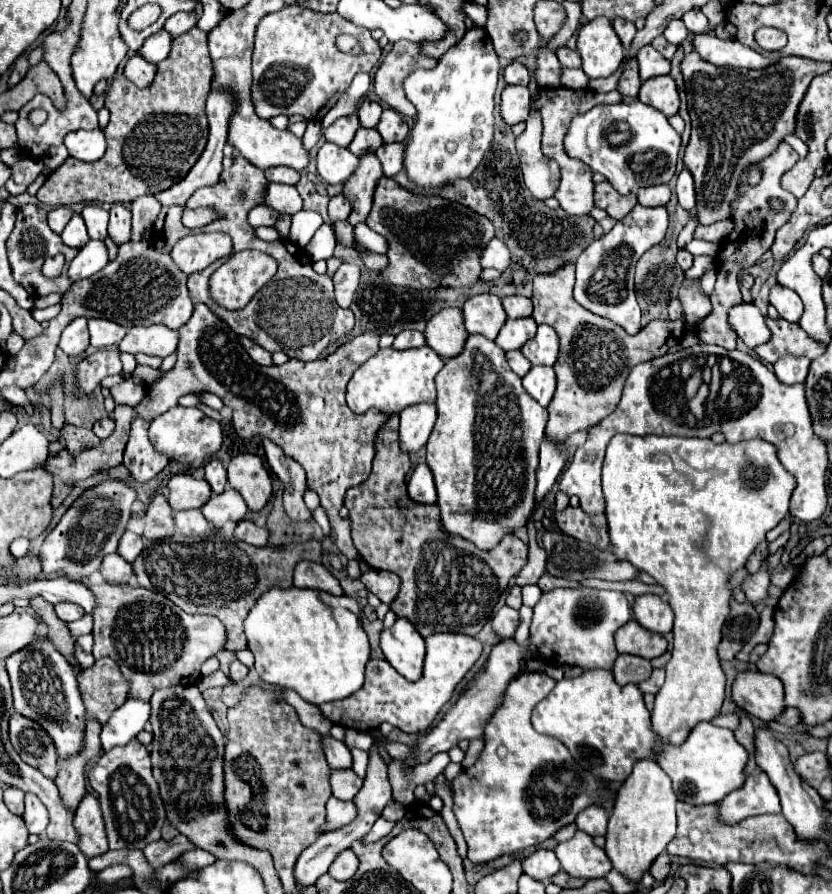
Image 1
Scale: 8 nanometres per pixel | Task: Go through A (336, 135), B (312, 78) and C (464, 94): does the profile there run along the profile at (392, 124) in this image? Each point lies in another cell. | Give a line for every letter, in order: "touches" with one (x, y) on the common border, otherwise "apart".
A: apart
B: apart
C: touches (407, 136)

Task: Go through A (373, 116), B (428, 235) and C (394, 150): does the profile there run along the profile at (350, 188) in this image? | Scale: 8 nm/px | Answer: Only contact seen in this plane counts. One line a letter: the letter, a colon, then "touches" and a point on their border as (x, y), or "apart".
A: apart
B: touches (372, 197)
C: touches (379, 161)

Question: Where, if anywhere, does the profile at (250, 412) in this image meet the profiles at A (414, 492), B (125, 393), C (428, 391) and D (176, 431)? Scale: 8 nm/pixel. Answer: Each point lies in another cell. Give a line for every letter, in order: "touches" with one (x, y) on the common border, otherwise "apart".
A: apart
B: touches (136, 403)
C: touches (348, 383)
D: touches (164, 411)

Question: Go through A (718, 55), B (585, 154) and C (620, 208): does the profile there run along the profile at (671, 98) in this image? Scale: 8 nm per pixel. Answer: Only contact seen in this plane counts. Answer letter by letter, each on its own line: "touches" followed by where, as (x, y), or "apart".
A: apart
B: touches (653, 107)
C: apart

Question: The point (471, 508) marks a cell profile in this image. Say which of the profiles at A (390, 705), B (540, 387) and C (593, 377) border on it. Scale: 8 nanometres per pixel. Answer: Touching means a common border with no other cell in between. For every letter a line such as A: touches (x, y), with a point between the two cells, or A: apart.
A: apart
B: touches (530, 395)
C: touches (546, 422)

